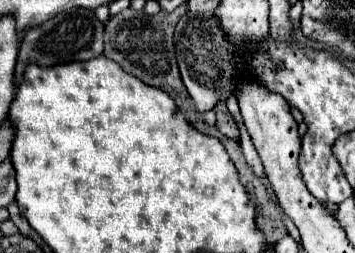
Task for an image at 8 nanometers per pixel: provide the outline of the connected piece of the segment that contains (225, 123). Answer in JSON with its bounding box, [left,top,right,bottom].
[213,101,239,139]

